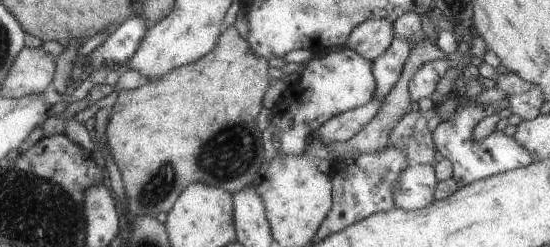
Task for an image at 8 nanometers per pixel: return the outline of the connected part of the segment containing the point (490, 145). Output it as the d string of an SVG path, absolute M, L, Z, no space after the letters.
M476 97L475 99L458 99L460 100L460 104L456 108L456 114L452 116L450 120L442 120L432 134L435 149L437 149L444 158L450 161L454 168L452 179L458 188L463 188L475 181L489 178L501 172L525 167L534 161L532 155L529 154L525 148L521 147L521 145L515 141L514 137L506 136L503 131L496 130L483 140L474 139L472 134L476 125L479 124L483 118L495 114L504 105L499 103L483 105Z

